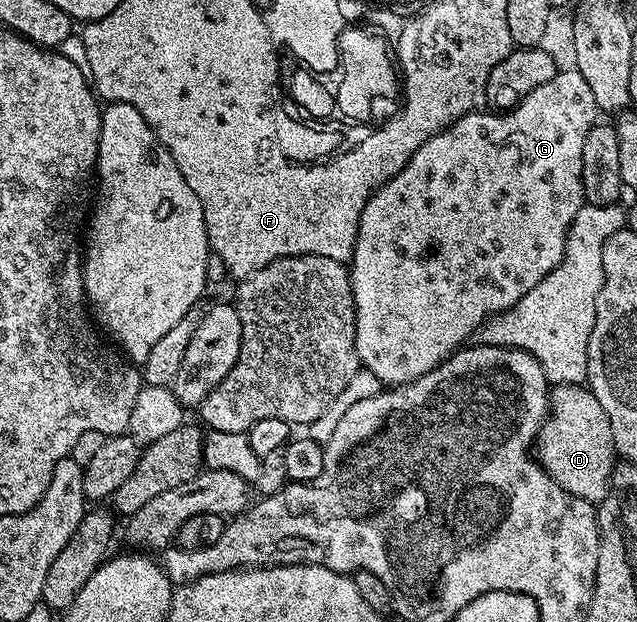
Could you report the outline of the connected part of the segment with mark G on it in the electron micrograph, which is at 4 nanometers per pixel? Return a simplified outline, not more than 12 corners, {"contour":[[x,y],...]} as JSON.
{"contour":[[557,70],[413,153],[350,260],[400,387],[562,261],[598,121]]}

